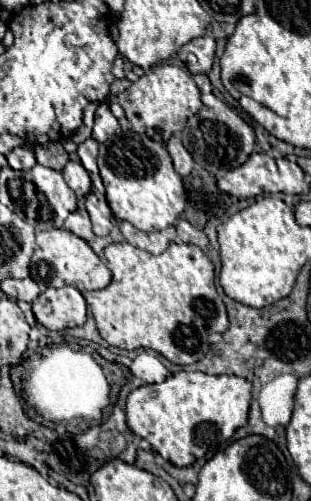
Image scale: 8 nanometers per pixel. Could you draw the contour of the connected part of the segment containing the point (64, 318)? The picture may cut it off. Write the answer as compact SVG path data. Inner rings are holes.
M74 286L48 288L32 302L32 311L48 330L61 331L86 322L86 300Z

